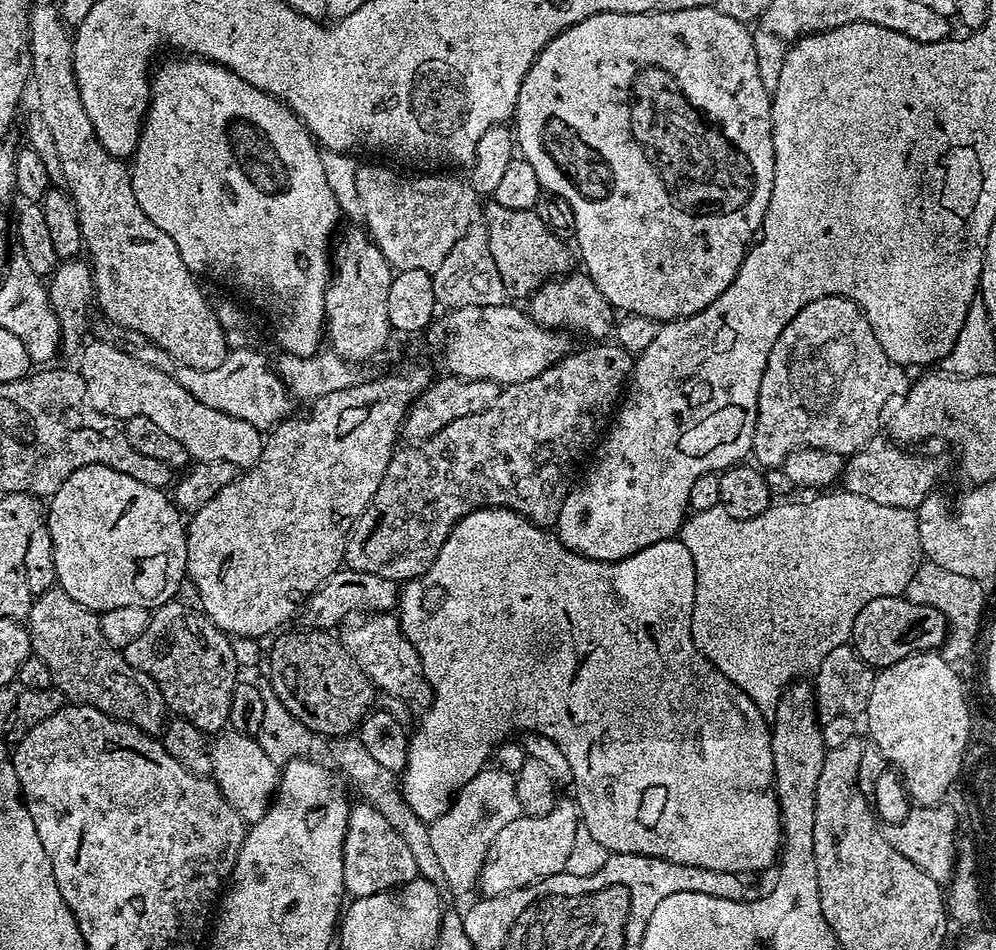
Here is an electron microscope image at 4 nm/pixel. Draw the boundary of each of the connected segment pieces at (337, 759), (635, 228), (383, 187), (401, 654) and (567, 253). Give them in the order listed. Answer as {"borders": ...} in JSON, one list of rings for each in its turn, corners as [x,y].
{"borders":[[[[349,734],[347,736],[337,736],[329,739],[328,756],[331,767],[349,785],[354,784],[360,791],[359,799],[365,804],[369,804],[374,810],[382,814],[386,821],[398,832],[399,837],[410,846],[410,851],[414,854],[414,862],[417,863],[418,873],[423,879],[433,882],[443,881],[442,866],[438,863],[438,857],[434,854],[434,846],[430,842],[428,824],[418,818],[408,809],[408,804],[404,800],[401,781],[397,773],[386,770],[386,766],[381,766],[376,759],[366,751],[366,746],[362,746],[359,735]]],[[[709,6],[709,7],[706,7],[706,8],[687,8],[687,9],[686,9],[686,10],[674,10],[674,11],[673,11],[673,12],[603,12],[603,13],[602,13],[602,14],[594,14],[594,15],[593,15],[593,16],[591,16],[591,17],[590,17],[590,18],[586,18],[586,19],[585,19],[585,20],[583,20],[583,21],[582,21],[582,22],[578,22],[578,23],[577,23],[577,24],[575,24],[575,25],[574,25],[574,26],[570,26],[570,27],[569,27],[569,28],[568,28],[568,29],[567,29],[567,30],[565,30],[565,31],[564,31],[564,32],[560,32],[560,33],[558,33],[558,34],[557,34],[557,35],[556,35],[556,37],[555,37],[555,38],[553,38],[553,40],[552,40],[552,41],[550,41],[550,42],[549,42],[549,43],[548,43],[548,44],[547,44],[547,45],[546,45],[546,46],[545,46],[545,48],[544,48],[544,49],[542,49],[542,51],[541,51],[541,52],[539,52],[539,54],[538,54],[538,55],[536,55],[536,61],[535,61],[535,62],[534,62],[534,63],[533,63],[533,64],[532,64],[532,65],[531,65],[531,66],[530,66],[530,70],[529,70],[529,71],[528,71],[528,73],[527,73],[527,74],[526,74],[526,78],[525,78],[525,79],[524,79],[524,81],[523,81],[523,82],[522,82],[522,90],[518,90],[518,102],[517,102],[517,103],[516,103],[516,114],[515,114],[515,117],[514,117],[514,140],[515,140],[515,143],[516,143],[516,144],[517,144],[517,145],[518,145],[518,152],[519,152],[519,155],[520,155],[520,156],[521,156],[521,157],[522,157],[522,159],[523,159],[523,160],[525,160],[525,161],[526,161],[526,162],[530,162],[530,166],[534,166],[534,174],[538,174],[538,182],[539,182],[539,183],[540,183],[540,186],[541,186],[541,189],[543,189],[543,191],[544,191],[544,192],[553,192],[553,193],[554,193],[554,194],[558,194],[558,195],[559,195],[559,196],[561,196],[561,197],[562,197],[562,198],[566,198],[566,202],[570,202],[570,210],[574,210],[574,226],[575,226],[575,227],[576,227],[576,234],[575,234],[575,237],[574,237],[574,244],[575,244],[575,247],[576,247],[576,248],[577,248],[577,249],[578,249],[578,260],[579,260],[579,263],[580,263],[580,260],[581,260],[581,262],[582,262],[582,263],[584,263],[584,265],[582,265],[582,268],[583,268],[583,271],[584,271],[584,272],[585,272],[585,273],[586,273],[586,275],[588,275],[588,276],[589,276],[589,278],[591,278],[591,279],[592,279],[592,281],[593,281],[593,282],[594,282],[594,286],[598,286],[598,290],[602,290],[602,298],[606,298],[606,302],[610,302],[610,303],[611,303],[611,304],[612,304],[612,306],[613,306],[613,309],[616,309],[616,310],[619,310],[619,311],[620,311],[620,312],[621,312],[621,313],[624,313],[624,314],[630,314],[630,315],[642,315],[642,316],[645,316],[645,317],[646,317],[646,318],[650,318],[650,319],[654,319],[654,320],[656,320],[656,321],[657,321],[657,322],[667,322],[667,321],[669,321],[669,320],[685,320],[685,318],[687,318],[687,316],[693,316],[693,315],[694,315],[694,314],[698,314],[698,313],[699,313],[699,312],[701,312],[701,311],[702,311],[702,310],[706,310],[706,306],[710,306],[710,302],[714,302],[714,298],[718,298],[718,294],[722,294],[722,290],[726,290],[726,286],[730,286],[730,285],[731,285],[731,284],[732,284],[732,283],[733,283],[733,282],[734,282],[734,278],[735,278],[735,277],[736,277],[736,275],[737,275],[737,274],[738,274],[738,270],[739,270],[739,269],[740,269],[740,267],[741,267],[741,266],[742,266],[742,262],[743,262],[743,261],[744,261],[744,255],[745,255],[745,254],[746,254],[746,253],[748,253],[748,250],[749,250],[749,247],[750,247],[750,245],[751,245],[751,244],[752,244],[752,243],[753,243],[753,240],[754,240],[754,237],[755,237],[755,236],[756,236],[756,235],[757,235],[757,233],[759,233],[759,232],[760,232],[760,231],[761,231],[761,229],[763,229],[763,227],[764,227],[764,215],[765,215],[765,214],[766,214],[766,210],[767,210],[767,209],[768,209],[768,207],[769,207],[769,206],[770,206],[770,190],[774,190],[774,134],[773,134],[773,133],[772,133],[772,98],[771,98],[771,95],[770,95],[770,94],[769,94],[769,93],[768,93],[768,91],[767,91],[767,90],[766,90],[766,86],[762,86],[762,77],[761,77],[761,76],[759,76],[759,74],[758,74],[758,62],[757,62],[757,60],[756,60],[756,59],[755,59],[755,58],[754,58],[754,42],[753,42],[753,41],[752,41],[752,32],[751,32],[751,31],[750,31],[750,28],[749,28],[749,25],[747,25],[747,24],[739,24],[739,23],[738,23],[738,21],[737,21],[737,20],[735,20],[735,19],[734,19],[734,18],[726,18],[726,14],[722,14],[722,13],[721,13],[721,12],[720,12],[720,11],[718,11],[718,9],[717,9],[717,8],[716,8],[716,7],[715,7],[715,6]]],[[[384,164],[359,165],[357,188],[364,211],[362,220],[393,269],[434,270],[474,223],[472,207],[478,193],[471,183],[459,180],[456,174],[432,175],[436,176],[403,176]]],[[[368,614],[356,623],[342,636],[342,643],[373,685],[380,692],[396,695],[413,705],[427,705],[432,698],[432,687],[428,685],[428,679],[424,676],[418,650],[414,650],[411,642],[404,637],[399,619],[392,614]]],[[[492,202],[484,212],[482,223],[490,238],[490,255],[494,258],[494,266],[498,266],[504,295],[509,301],[527,301],[547,280],[567,276],[573,271],[573,249],[565,240],[558,238],[554,230],[547,228],[535,210],[510,210]]]]}

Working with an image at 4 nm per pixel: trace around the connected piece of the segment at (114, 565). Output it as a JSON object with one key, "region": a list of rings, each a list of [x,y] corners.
{"region":[[[91,464],[85,468],[74,470],[62,486],[47,501],[46,504],[46,526],[50,530],[50,538],[54,538],[54,570],[56,571],[56,582],[60,589],[74,602],[86,606],[91,612],[101,613],[110,610],[118,610],[118,606],[142,606],[149,610],[161,608],[163,604],[168,604],[177,599],[180,583],[185,583],[188,570],[188,533],[182,513],[175,503],[170,499],[167,491],[146,486],[146,482],[138,482],[138,478],[130,478],[130,474],[122,474],[118,470],[110,470],[101,464]]]}

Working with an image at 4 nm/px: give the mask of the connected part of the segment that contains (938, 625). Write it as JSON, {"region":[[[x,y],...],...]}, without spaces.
{"region":[[[904,596],[874,598],[874,602],[862,606],[858,618],[854,618],[854,630],[850,646],[860,659],[874,670],[894,666],[902,658],[910,658],[919,652],[940,650],[948,633],[946,618],[932,606],[910,602]]]}

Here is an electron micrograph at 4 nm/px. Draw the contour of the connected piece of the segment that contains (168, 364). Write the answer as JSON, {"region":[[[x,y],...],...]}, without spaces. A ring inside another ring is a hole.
{"region":[[[140,338],[135,342],[137,344],[131,345],[130,348],[134,359],[146,366],[154,366],[154,370],[162,370],[168,376],[175,376],[178,386],[182,386],[182,390],[194,394],[194,398],[198,398],[198,402],[202,402],[202,406],[210,406],[214,410],[222,410],[234,418],[242,418],[246,422],[250,422],[250,426],[261,430],[271,430],[293,415],[294,397],[292,393],[280,379],[279,371],[274,370],[273,365],[271,368],[267,358],[262,353],[255,352],[255,347],[249,346],[229,351],[222,366],[214,366],[214,370],[194,370],[185,364],[177,364],[174,358],[170,358],[170,354],[166,354],[166,350],[162,350],[156,344],[151,344],[149,340]]]}

